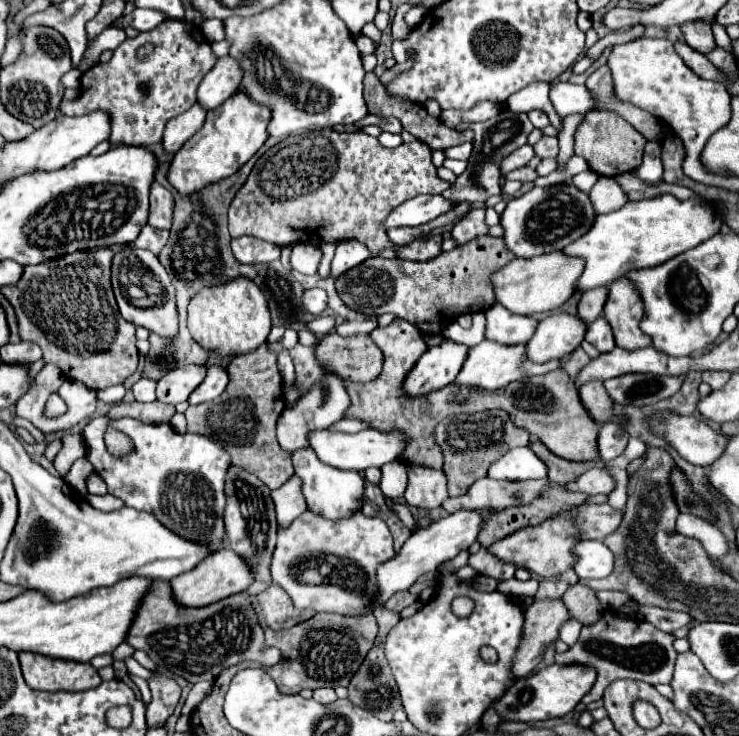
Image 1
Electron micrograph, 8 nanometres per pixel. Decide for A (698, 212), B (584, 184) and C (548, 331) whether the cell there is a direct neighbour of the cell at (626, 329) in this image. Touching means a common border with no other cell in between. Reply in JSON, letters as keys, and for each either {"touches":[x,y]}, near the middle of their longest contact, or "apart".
{"A":{"touches":[617,279]},"B":"apart","C":"apart"}

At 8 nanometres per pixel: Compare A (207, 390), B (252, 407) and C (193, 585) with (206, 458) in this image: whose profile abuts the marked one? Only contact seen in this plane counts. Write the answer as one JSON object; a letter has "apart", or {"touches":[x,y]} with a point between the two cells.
{"A":"apart","B":{"touches":[215,442]},"C":{"touches":[218,551]}}

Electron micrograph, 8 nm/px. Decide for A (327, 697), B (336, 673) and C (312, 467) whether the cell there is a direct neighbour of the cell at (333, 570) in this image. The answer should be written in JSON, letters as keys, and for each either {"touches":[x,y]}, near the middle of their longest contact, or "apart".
{"A":"apart","B":{"touches":[340,614]},"C":{"touches":[329,517]}}

